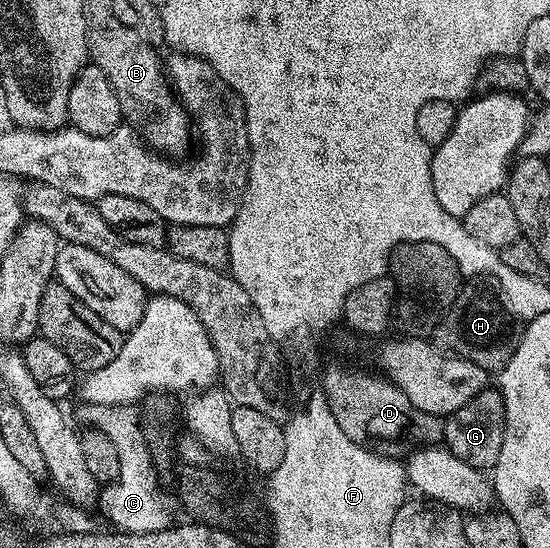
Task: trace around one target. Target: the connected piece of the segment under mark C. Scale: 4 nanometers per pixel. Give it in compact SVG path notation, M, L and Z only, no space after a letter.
M94 406L89 409L91 421L96 422L96 426L102 432L108 434L108 438L112 438L112 442L116 442L116 446L120 450L120 470L118 477L111 480L98 492L96 496L96 505L111 520L115 529L124 532L159 532L165 528L171 527L170 512L166 509L166 500L162 497L162 488L158 485L160 473L154 467L154 463L149 460L150 451L146 445L146 436L143 425L134 416L130 416L131 409L126 406Z

